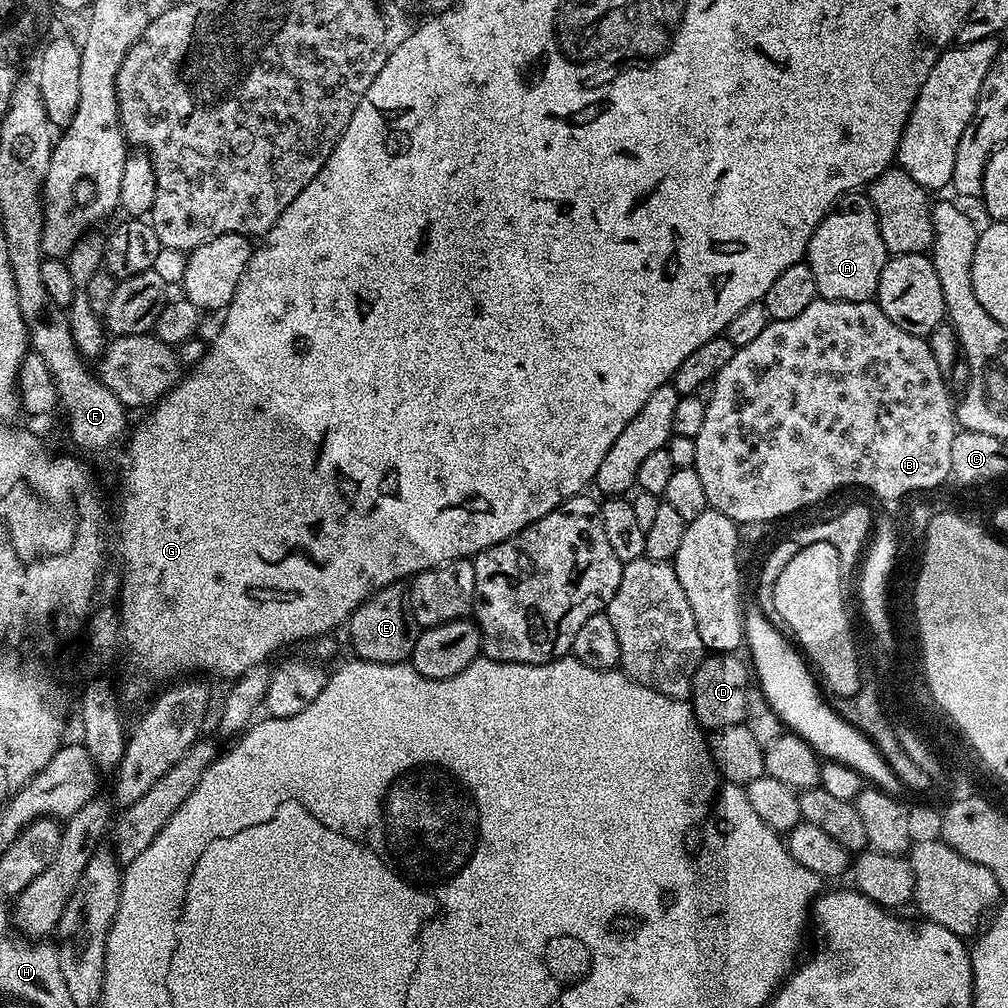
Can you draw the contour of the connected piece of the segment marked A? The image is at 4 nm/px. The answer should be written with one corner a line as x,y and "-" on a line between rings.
863,191
848,192
836,201
836,207
831,208
808,243
806,262
814,274
816,294
822,300
837,300
838,302
862,302
872,300
878,290
878,278
884,269
884,263
890,258
890,253
882,242
882,234
878,230
878,218
870,198

